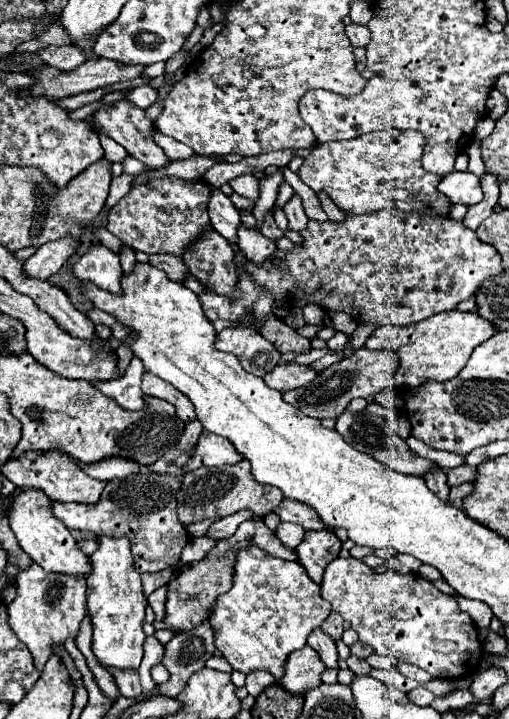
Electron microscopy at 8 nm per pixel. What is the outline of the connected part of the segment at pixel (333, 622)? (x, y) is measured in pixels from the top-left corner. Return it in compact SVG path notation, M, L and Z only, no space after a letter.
M331 612L331 616L325 620L325 624L321 626L321 630L327 634L327 636L331 636L335 642L337 640L341 640L341 634L343 634L343 620L341 620L341 616L337 614L337 612Z

